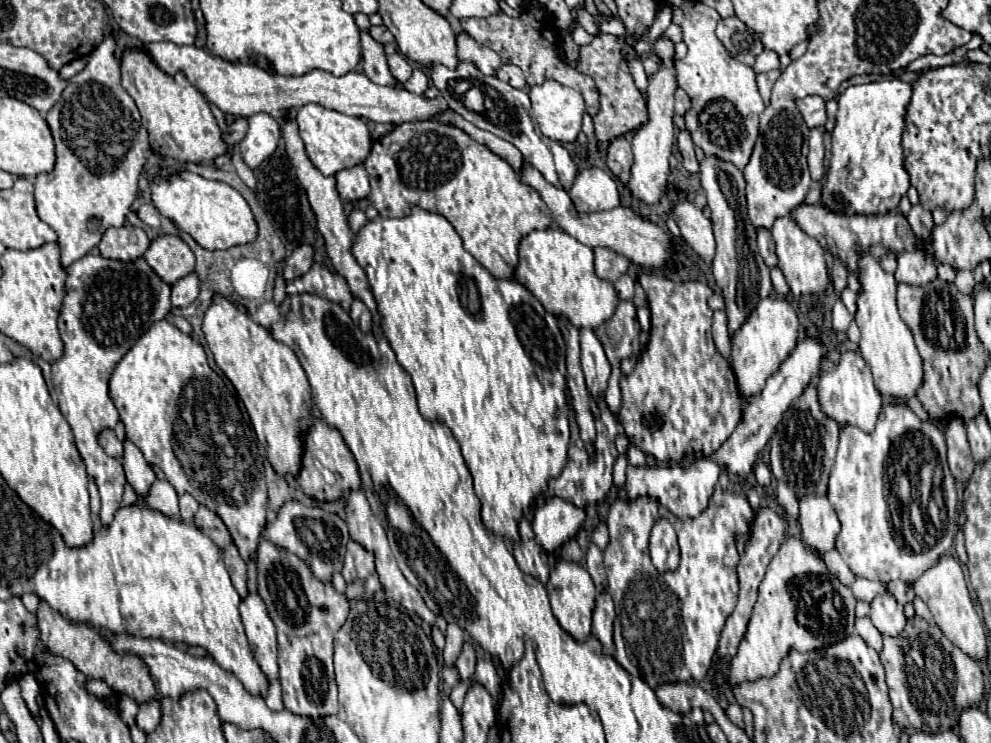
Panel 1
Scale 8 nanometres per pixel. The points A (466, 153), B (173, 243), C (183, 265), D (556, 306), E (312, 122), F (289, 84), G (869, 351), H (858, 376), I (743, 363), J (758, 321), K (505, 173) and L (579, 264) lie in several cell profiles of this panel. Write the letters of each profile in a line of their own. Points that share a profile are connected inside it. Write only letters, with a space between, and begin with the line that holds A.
A K
B C
D L
E
F
G
H
I J

